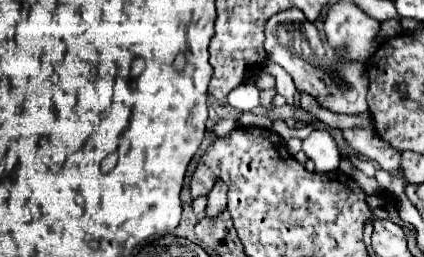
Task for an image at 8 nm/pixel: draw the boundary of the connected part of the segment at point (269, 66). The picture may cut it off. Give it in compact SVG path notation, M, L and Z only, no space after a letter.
M267 60L267 64L265 64L263 70L269 72L269 74L277 80L275 90L277 90L281 96L287 98L287 104L289 104L289 106L295 106L295 92L297 92L297 90L295 90L295 84L293 84L291 76L289 76L283 68L279 68L275 62L271 62L271 60Z

